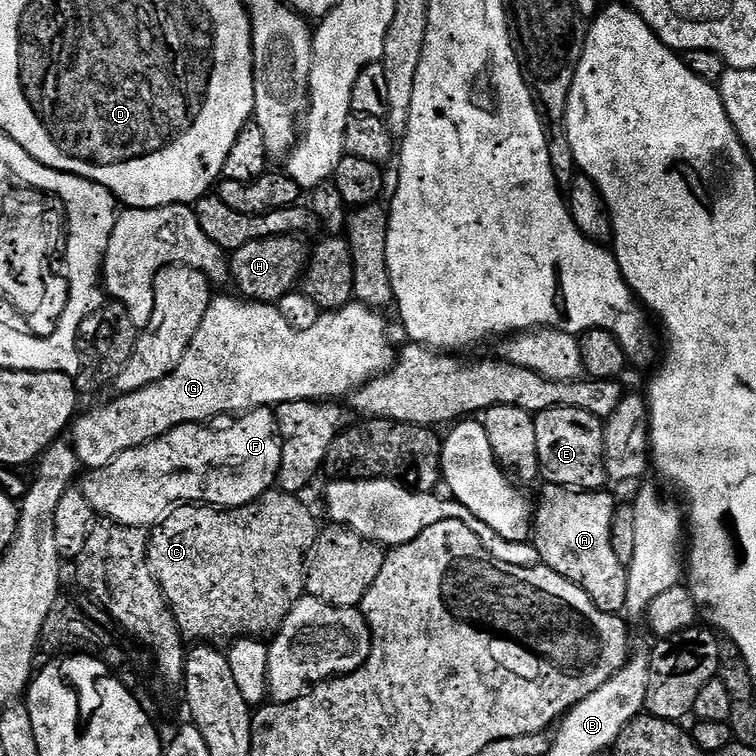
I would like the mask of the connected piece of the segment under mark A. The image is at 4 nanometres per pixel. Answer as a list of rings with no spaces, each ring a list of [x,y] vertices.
[[[545,483],[540,492],[540,501],[534,504],[534,519],[532,522],[531,543],[536,545],[540,555],[540,564],[552,568],[562,578],[577,584],[603,612],[623,613],[626,609],[626,594],[628,593],[628,569],[614,555],[614,546],[610,546],[610,530],[612,519],[618,507],[618,500],[608,493],[608,490],[577,490],[563,488],[557,484]]]

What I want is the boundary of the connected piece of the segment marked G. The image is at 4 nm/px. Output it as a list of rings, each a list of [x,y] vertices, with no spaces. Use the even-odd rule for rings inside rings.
[[[220,294],[213,295],[212,301],[210,302],[210,306],[206,310],[206,318],[202,318],[202,326],[198,326],[198,334],[194,334],[194,342],[190,342],[190,346],[186,350],[186,354],[182,354],[182,362],[178,362],[178,366],[175,370],[173,370],[166,378],[162,378],[157,384],[151,384],[150,386],[146,386],[142,390],[138,390],[137,392],[126,392],[120,395],[117,395],[115,398],[117,400],[112,400],[109,404],[100,404],[97,408],[92,408],[88,413],[83,416],[83,414],[77,415],[75,417],[74,423],[70,428],[70,443],[74,451],[76,451],[76,456],[79,458],[81,465],[85,469],[91,470],[94,468],[101,468],[102,466],[106,466],[110,461],[114,458],[118,458],[118,454],[122,454],[128,450],[134,450],[138,446],[142,446],[143,444],[148,444],[152,440],[157,440],[158,437],[166,435],[166,433],[172,429],[177,428],[178,426],[182,426],[183,424],[199,424],[201,422],[211,422],[217,418],[228,418],[233,414],[243,414],[246,412],[252,412],[256,408],[272,408],[273,406],[279,406],[281,404],[285,404],[286,402],[294,402],[295,400],[315,400],[317,402],[328,402],[333,398],[340,398],[336,396],[344,396],[344,398],[351,397],[352,393],[356,391],[356,389],[360,388],[364,384],[369,384],[372,379],[376,376],[381,376],[383,372],[389,372],[392,368],[392,365],[396,362],[396,357],[398,355],[397,349],[394,347],[391,348],[388,345],[388,328],[384,325],[384,320],[379,311],[375,308],[368,308],[365,304],[357,304],[355,302],[347,304],[345,308],[339,308],[336,312],[324,312],[318,318],[318,322],[315,326],[310,326],[310,330],[302,330],[299,332],[298,330],[294,330],[288,322],[286,322],[286,318],[282,318],[282,314],[280,313],[279,307],[276,304],[261,304],[255,300],[249,300],[247,298],[237,298],[235,295],[232,296],[220,296]]]

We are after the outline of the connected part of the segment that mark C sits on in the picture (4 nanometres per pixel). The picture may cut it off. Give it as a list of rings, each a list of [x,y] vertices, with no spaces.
[[[273,490],[256,503],[235,510],[190,503],[173,508],[151,529],[148,562],[185,641],[224,646],[233,640],[268,638],[279,632],[292,607],[305,595],[306,561],[318,535],[316,520],[300,499],[291,492]]]

